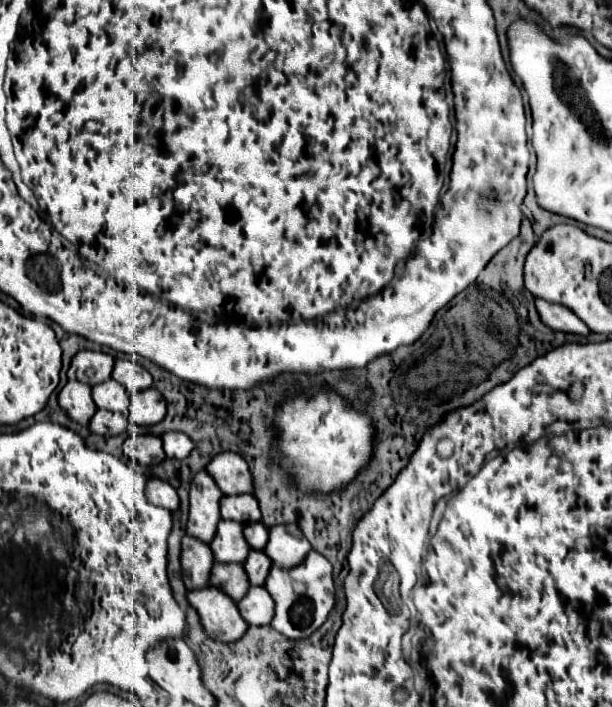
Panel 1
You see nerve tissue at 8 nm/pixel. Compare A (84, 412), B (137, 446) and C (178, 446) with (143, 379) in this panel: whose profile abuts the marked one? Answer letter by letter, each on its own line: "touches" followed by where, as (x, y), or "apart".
A: apart
B: apart
C: apart

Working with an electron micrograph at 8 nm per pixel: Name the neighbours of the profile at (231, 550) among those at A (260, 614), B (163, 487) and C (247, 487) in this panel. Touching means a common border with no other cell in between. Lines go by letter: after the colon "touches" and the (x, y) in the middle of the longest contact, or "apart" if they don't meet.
A: apart
B: apart
C: apart

